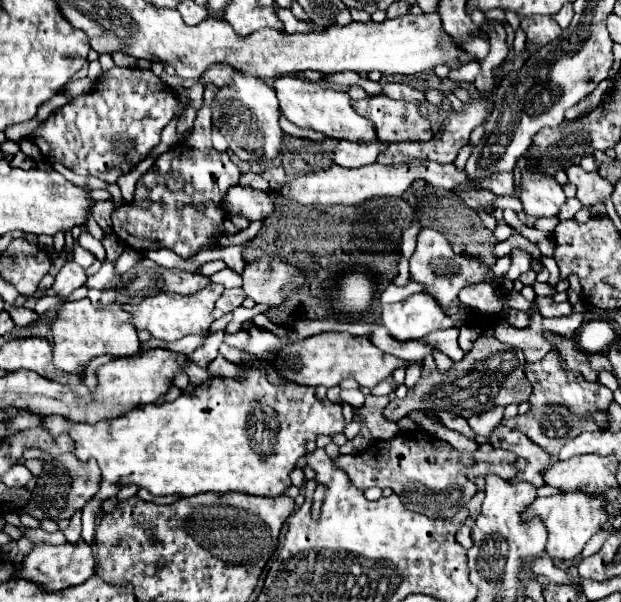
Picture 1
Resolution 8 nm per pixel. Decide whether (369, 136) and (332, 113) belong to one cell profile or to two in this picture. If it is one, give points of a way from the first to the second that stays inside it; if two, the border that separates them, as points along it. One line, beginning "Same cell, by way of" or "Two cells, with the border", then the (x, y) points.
Same cell, by way of (350, 124)

